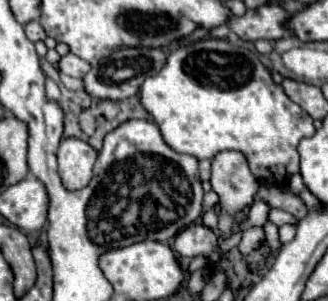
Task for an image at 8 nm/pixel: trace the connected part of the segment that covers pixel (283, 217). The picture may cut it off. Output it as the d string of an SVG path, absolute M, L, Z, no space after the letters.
M270 208L268 220L270 220L272 224L276 224L276 226L282 226L282 224L286 224L286 222L292 222L292 224L298 222L292 214L288 214L288 212L284 212L284 210L278 210L278 208Z

